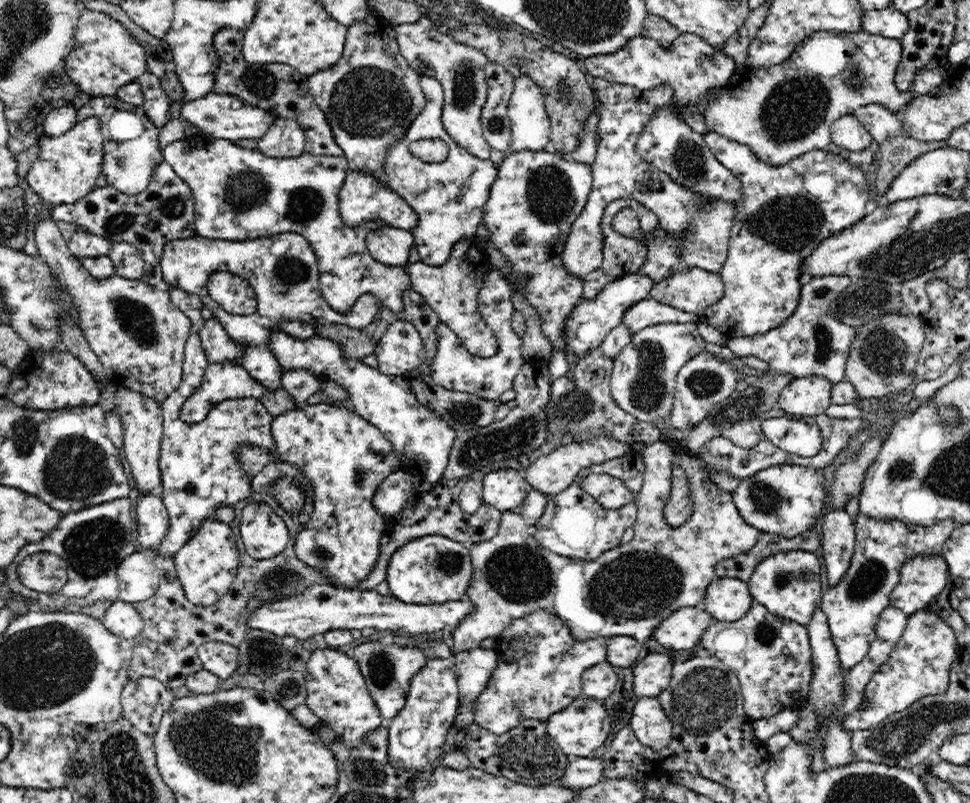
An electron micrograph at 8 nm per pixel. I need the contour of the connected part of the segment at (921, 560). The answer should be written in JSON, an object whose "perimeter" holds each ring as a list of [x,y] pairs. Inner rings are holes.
{"perimeter":[[[939,552],[911,555],[900,568],[898,584],[890,594],[890,606],[907,615],[914,614],[945,589],[950,575],[946,559]]]}

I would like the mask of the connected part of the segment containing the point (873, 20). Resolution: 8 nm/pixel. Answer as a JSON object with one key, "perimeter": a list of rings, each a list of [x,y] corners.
{"perimeter":[[[893,6],[882,10],[864,11],[861,30],[884,38],[901,39],[909,29],[906,15]]]}

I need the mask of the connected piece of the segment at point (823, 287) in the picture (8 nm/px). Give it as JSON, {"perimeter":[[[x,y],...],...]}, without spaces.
{"perimeter":[[[834,274],[815,275],[805,280],[801,286],[802,296],[797,310],[780,328],[754,337],[729,338],[724,345],[737,357],[756,356],[765,360],[776,372],[789,374],[791,380],[818,374],[833,384],[844,381],[846,360],[856,329],[834,319],[832,313],[826,310],[850,286],[851,281],[851,277]]]}

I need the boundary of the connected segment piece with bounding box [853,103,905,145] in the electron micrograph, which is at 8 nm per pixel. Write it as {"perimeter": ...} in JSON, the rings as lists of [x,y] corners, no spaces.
{"perimeter":[[[874,103],[856,108],[853,114],[879,145],[886,138],[905,135],[902,130],[902,113],[892,113],[882,105]]]}

